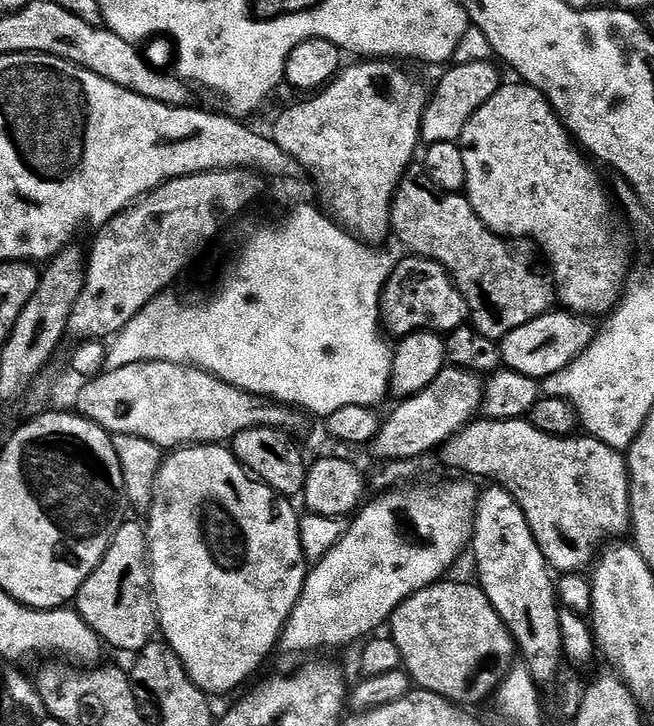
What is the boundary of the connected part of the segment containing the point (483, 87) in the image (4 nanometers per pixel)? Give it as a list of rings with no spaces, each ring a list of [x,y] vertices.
[[[478,61],[469,65],[453,63],[447,69],[449,72],[437,82],[436,89],[431,89],[424,116],[420,119],[420,139],[425,145],[459,141],[472,115],[500,88],[502,77],[495,66],[489,61]]]

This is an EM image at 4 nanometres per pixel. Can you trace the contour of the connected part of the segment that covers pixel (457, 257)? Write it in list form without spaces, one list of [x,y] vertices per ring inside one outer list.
[[[408,170],[401,175],[395,195],[392,197],[391,231],[408,247],[407,251],[414,256],[425,256],[428,260],[438,262],[452,277],[456,289],[468,304],[471,323],[476,331],[486,334],[486,338],[497,342],[504,339],[510,330],[518,330],[518,326],[526,326],[534,318],[544,316],[553,311],[554,288],[549,277],[535,272],[524,261],[524,256],[516,248],[511,248],[505,237],[492,232],[478,218],[474,206],[470,206],[467,195],[460,192],[443,192],[423,170]]]

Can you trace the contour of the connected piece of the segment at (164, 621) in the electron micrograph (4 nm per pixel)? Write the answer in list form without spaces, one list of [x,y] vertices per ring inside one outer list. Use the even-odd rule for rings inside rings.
[[[193,444],[180,446],[169,451],[163,457],[161,466],[156,471],[152,504],[146,513],[146,531],[148,533],[148,562],[152,573],[152,599],[158,617],[158,632],[163,643],[168,644],[178,654],[186,674],[202,691],[230,692],[244,683],[254,672],[258,671],[264,659],[277,647],[280,632],[287,622],[288,615],[296,609],[298,598],[304,589],[304,579],[308,577],[310,568],[304,559],[304,547],[300,541],[301,517],[296,517],[296,508],[291,499],[281,496],[269,484],[256,479],[243,464],[237,460],[231,447],[219,444]],[[214,562],[222,562],[222,572]]]

